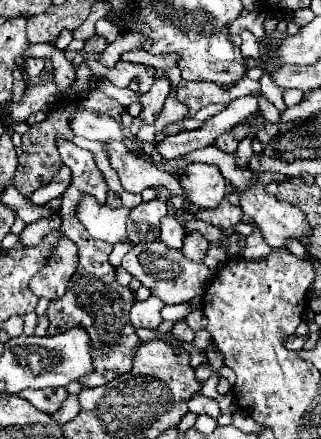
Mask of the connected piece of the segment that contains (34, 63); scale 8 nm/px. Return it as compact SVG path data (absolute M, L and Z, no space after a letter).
M28 58L26 60L26 74L28 76L36 78L36 76L42 74L42 70L44 70L44 60L42 58Z

